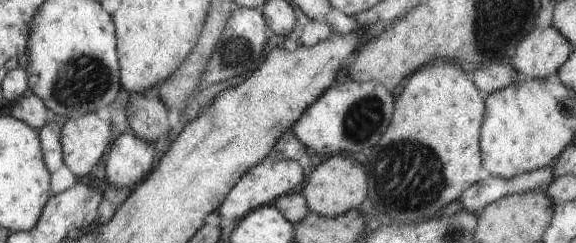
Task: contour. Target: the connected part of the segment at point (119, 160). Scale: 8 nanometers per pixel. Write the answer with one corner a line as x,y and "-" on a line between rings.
129,130
113,138
104,161
104,177
108,185
118,189
136,185
150,173
156,145
154,141
136,137

